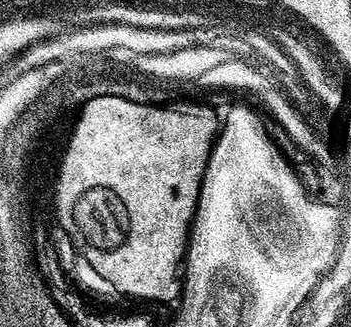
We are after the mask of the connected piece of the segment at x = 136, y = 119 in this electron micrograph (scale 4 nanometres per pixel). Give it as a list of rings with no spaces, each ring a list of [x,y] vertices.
[[[127,95],[120,97],[93,98],[82,104],[78,110],[79,122],[75,130],[70,130],[70,141],[64,153],[67,162],[63,168],[62,185],[59,185],[59,207],[66,231],[66,240],[71,240],[79,248],[79,253],[95,268],[95,273],[106,281],[110,288],[119,285],[121,289],[136,293],[144,302],[174,302],[181,293],[181,266],[185,261],[187,243],[191,227],[195,219],[195,209],[199,206],[199,192],[205,175],[205,167],[209,163],[211,148],[219,136],[220,118],[211,113],[186,113],[183,109],[158,109],[155,105],[142,105],[139,101],[130,101]]]

